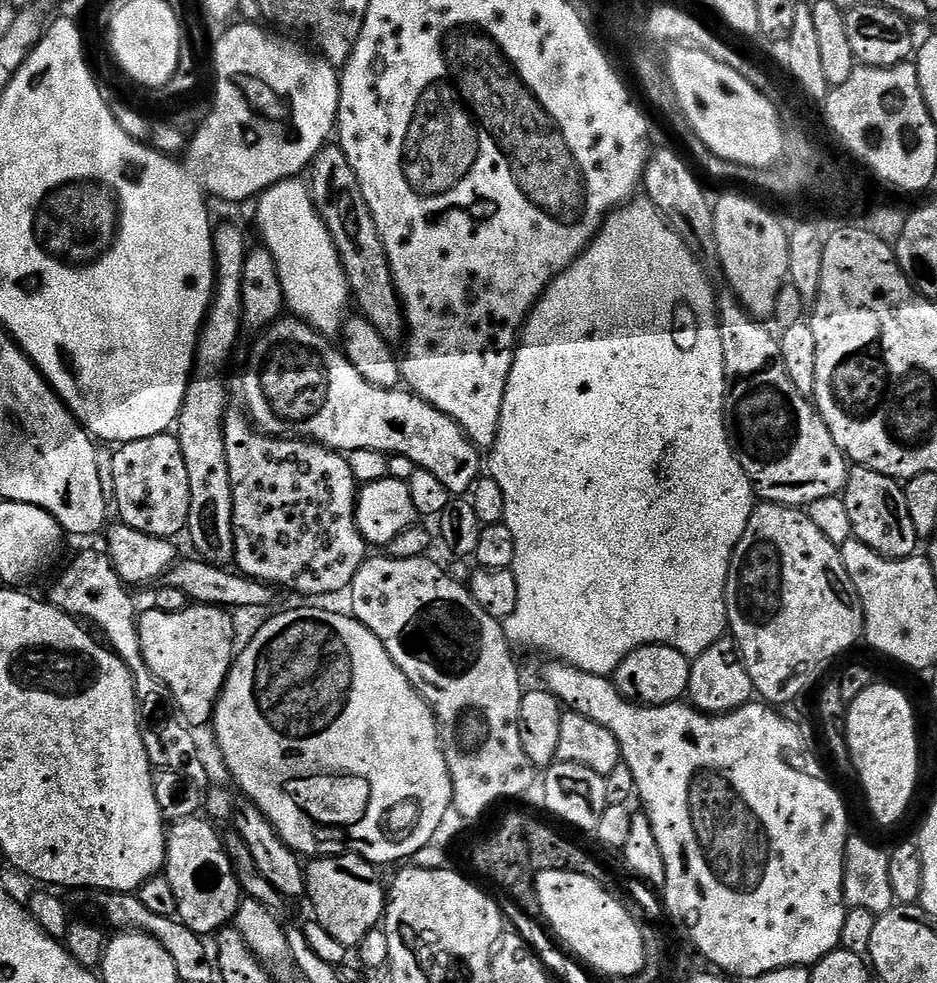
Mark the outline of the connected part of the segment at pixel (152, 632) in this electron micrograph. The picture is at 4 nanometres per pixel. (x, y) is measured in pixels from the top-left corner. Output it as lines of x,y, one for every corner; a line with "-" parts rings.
192,604
187,608
178,610
177,612
163,612
154,606
149,607
149,612
141,611
138,616
138,623
140,625
140,641
142,642
142,654
144,655
144,665
148,667
149,673
155,676
169,693
173,692
176,695
176,704
184,711
184,716
188,720
193,720
196,724
207,725
211,721
216,711
216,700
220,693
224,691
224,683
228,677
228,672
232,669
232,662
234,659
234,648
232,652
232,643
236,640
236,628
232,625
232,620
227,611
223,608
211,608
209,604

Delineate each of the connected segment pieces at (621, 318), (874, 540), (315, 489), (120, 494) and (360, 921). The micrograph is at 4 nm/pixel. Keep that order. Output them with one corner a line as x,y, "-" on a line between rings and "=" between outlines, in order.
636,198
629,203
621,204
615,212
604,219
600,231
588,243
584,253
561,276
556,276
552,280
550,287
546,289
536,307
532,309
530,319
522,329
518,347
515,349
512,358
512,369
504,395
504,413
500,416
500,425
498,426
498,438
490,449
489,456
492,457
489,460
487,457
486,460
487,471
494,478
494,482
498,482
498,486
502,490
502,499
506,502
503,524
508,527
510,534
514,534
514,562
510,571
518,582
518,606
514,606
514,614
510,614
510,618
503,621
504,632
513,645
519,646
521,644
524,648
537,648
538,651
545,652
548,658
553,661
569,664
571,668
578,670
586,670
595,676
611,677
615,673
616,667
634,650
638,650
642,646
665,644
674,650
678,650
683,656
695,658
702,655
706,650
710,650
710,646
714,646
714,642
718,642
725,635
728,628
728,607
724,601
724,595
728,585
732,555
742,538
742,534
746,534
746,526
752,517
752,509
758,503
758,497
756,491
752,489
752,483
746,474
746,470
742,470
742,466
734,454
732,443
728,441
728,428
724,425
724,399
728,397
730,391
729,365
722,354
718,296
717,293
712,293
712,284
708,281
708,276
704,271
706,271
705,265
701,263
696,253
688,247
686,241
660,215
658,209
652,205
652,201
647,198
=
856,466
849,471
842,495
850,514
850,526
855,539
891,560
917,555
918,541
914,534
914,521
910,519
910,510
906,507
906,494
901,481
=
243,411
234,412
224,418
224,445
232,487
235,567
261,584
289,588
304,596
332,596
343,588
351,589
352,579
370,555
370,545
358,530
358,485
347,455
314,440
269,436
257,430
=
165,434
163,436
151,436
150,438
142,438
141,440
135,440
129,444
119,445
115,449
116,452
112,456
112,484
110,480
110,492
114,497
114,508
120,511
119,519
125,524
129,524
134,530
142,530
142,534
150,534
151,536
157,536
163,540
172,540
176,538
176,535
183,533
188,526
188,515
190,514
190,478
186,474
186,458
182,458
182,446
179,439
175,435
=
346,855
335,858
316,858
307,865
307,899
312,899
316,911
315,923
324,928
337,942
358,946
369,931
381,923
386,907
386,888
380,885
375,867
361,856

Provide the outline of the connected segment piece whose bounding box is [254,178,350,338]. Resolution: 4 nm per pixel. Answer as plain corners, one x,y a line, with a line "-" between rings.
293,178
291,180
283,180
277,184
272,185
271,188
267,188
265,192
260,193
258,197
258,203
260,206
255,209
255,223
260,223
260,236
262,239
263,247
267,248
270,255
274,258
274,262
278,266
278,278
282,282
282,294
284,295
284,303
286,305
287,311
291,313
293,317
297,320
304,321
305,324
310,325
311,328
316,329
316,331
321,332
323,336
332,338
343,329
344,322
346,319
346,313
348,304
350,308
350,293
348,290
348,279
344,277
344,267
340,261
340,255
338,250
334,246
334,242
330,238
330,230
326,230
326,226
322,222
322,218
316,212
316,207
312,205
312,193
310,191
309,185
307,183
303,184
303,179

